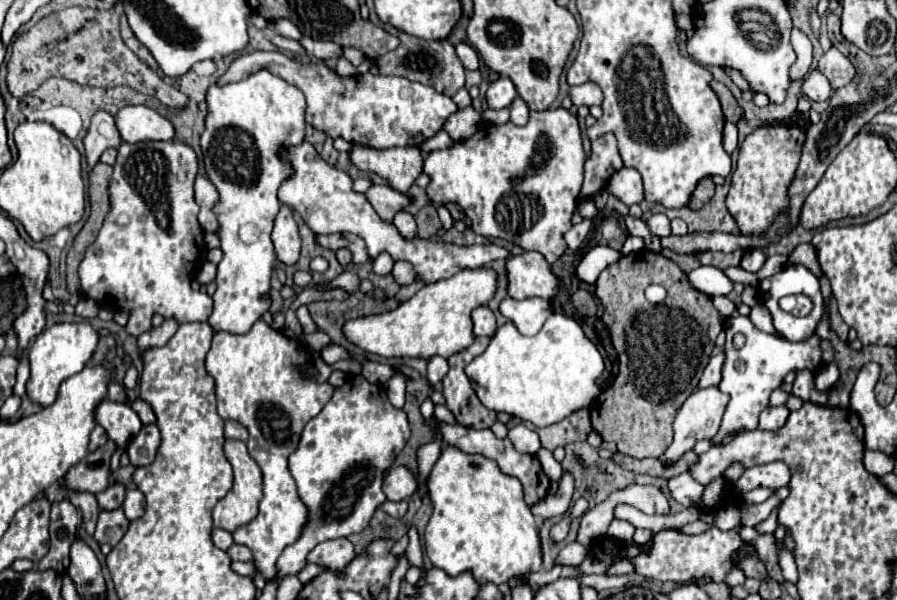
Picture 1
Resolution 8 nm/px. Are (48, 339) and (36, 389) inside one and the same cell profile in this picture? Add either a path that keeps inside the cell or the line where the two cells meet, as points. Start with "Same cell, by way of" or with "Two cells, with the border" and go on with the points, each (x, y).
Same cell, by way of (42, 364)

